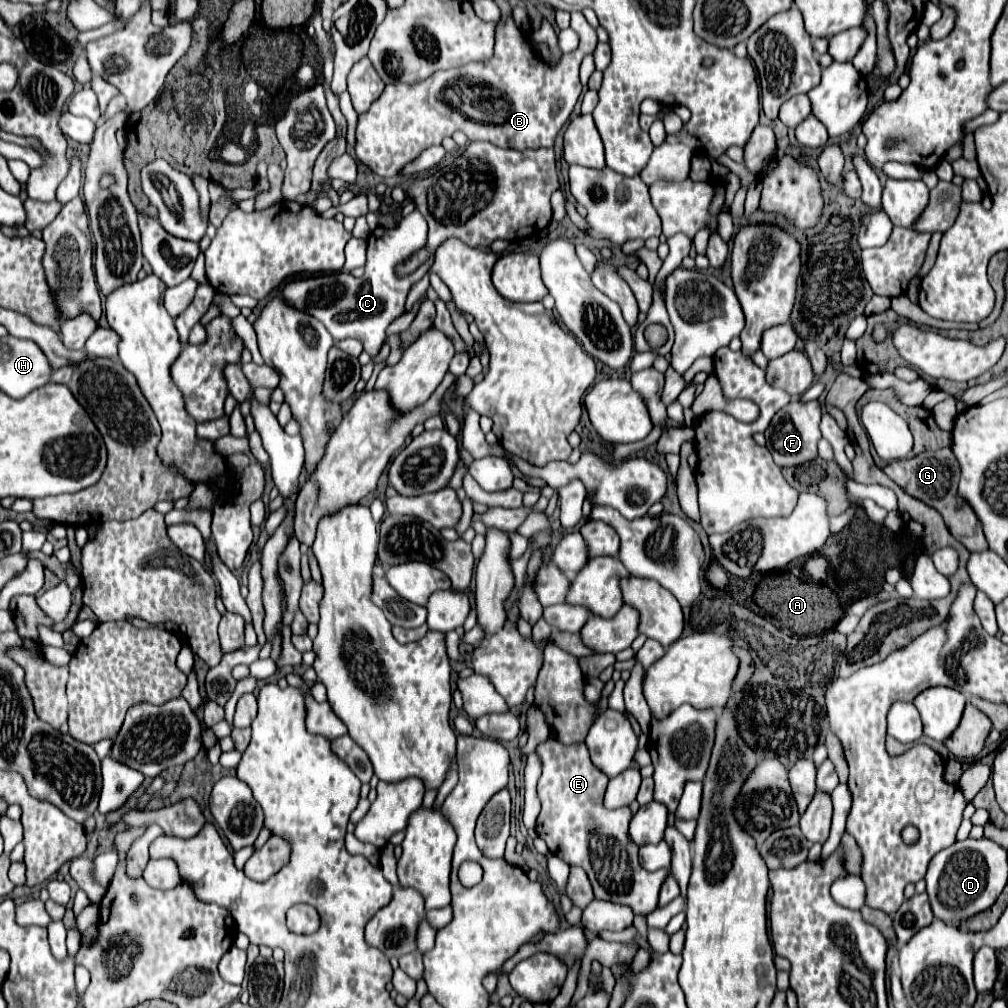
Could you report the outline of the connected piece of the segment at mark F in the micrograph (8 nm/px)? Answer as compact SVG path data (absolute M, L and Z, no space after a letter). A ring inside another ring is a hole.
M793 399L789 401L781 411L775 413L771 419L771 425L765 431L767 447L779 467L797 467L803 465L811 459L817 457L817 441L821 439L819 431L819 421L821 421L821 405L819 401L799 401Z

